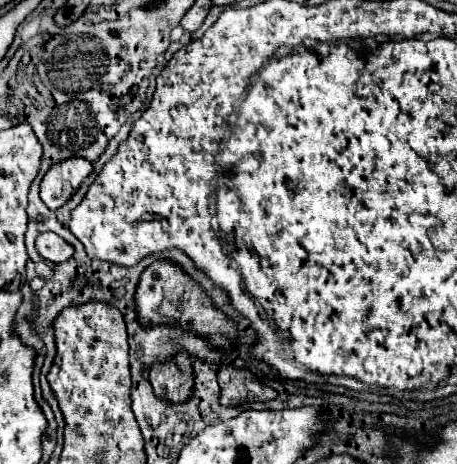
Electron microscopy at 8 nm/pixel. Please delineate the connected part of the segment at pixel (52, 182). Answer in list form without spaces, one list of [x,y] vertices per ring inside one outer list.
[[[70,158],[54,164],[40,182],[42,202],[52,210],[64,206],[90,172],[92,164],[84,158]]]

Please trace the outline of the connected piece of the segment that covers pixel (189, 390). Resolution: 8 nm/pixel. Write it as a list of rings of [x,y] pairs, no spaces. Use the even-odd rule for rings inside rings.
[[[180,352],[172,362],[158,364],[150,370],[150,384],[158,398],[170,404],[188,402],[194,394],[194,370],[186,352]]]

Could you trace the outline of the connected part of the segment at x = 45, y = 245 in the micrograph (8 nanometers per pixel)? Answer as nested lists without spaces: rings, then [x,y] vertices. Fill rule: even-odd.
[[[44,232],[36,238],[36,250],[40,252],[42,258],[60,264],[64,260],[68,260],[74,254],[74,248],[60,236],[52,234],[52,232]]]

